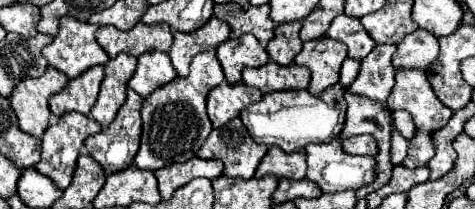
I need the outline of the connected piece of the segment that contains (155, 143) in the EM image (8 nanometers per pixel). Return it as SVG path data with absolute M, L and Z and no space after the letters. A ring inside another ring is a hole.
M216 51L198 53L192 59L192 69L188 77L176 77L164 87L156 89L142 103L142 141L140 149L134 157L134 165L140 169L162 169L166 165L192 159L202 143L208 139L212 131L212 123L206 115L206 95L210 89L224 81L222 67L218 63Z

